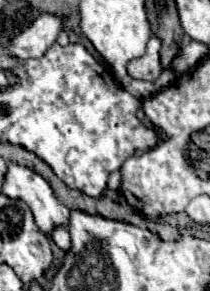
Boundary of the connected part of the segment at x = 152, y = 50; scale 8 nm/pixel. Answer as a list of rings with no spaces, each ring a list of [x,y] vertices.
[[[153,36],[147,44],[147,52],[145,56],[141,58],[135,58],[133,62],[129,62],[127,66],[127,72],[131,78],[135,80],[147,80],[147,82],[153,82],[159,72],[161,72],[161,64],[159,64],[159,48],[161,48],[161,42]]]

